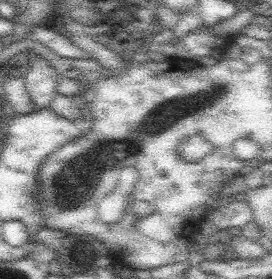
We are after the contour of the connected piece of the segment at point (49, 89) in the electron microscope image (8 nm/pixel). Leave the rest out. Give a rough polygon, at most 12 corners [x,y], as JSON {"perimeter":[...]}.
{"perimeter":[[33,51],[24,75],[35,105],[47,107],[57,97],[62,74]]}

